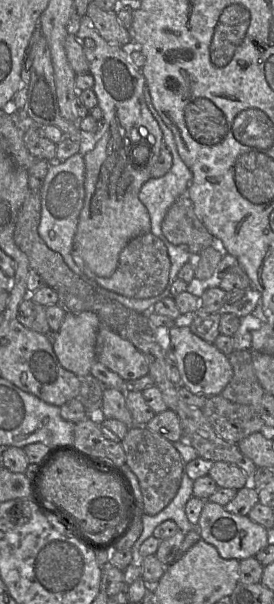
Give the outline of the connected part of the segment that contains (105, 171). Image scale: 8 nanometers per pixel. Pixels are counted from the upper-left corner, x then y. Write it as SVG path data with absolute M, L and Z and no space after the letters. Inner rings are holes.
M88 17L81 19L79 26L69 28L69 34L74 35L75 39L83 46L89 73L94 78L92 89L97 96L98 106L101 108L105 119L105 132L95 147L83 156L85 163L85 196L74 234L73 248L93 273L107 278L116 270L119 255L127 243L131 239L151 231L150 216L139 199L139 192L142 185L152 177L150 167L156 162L159 151L163 147L163 135L145 102L144 91L147 87L141 68L132 63L129 52L124 51L121 46L106 41L94 28ZM139 149L147 153L147 164L142 175L138 175L140 161L136 166L130 165L131 152Z

